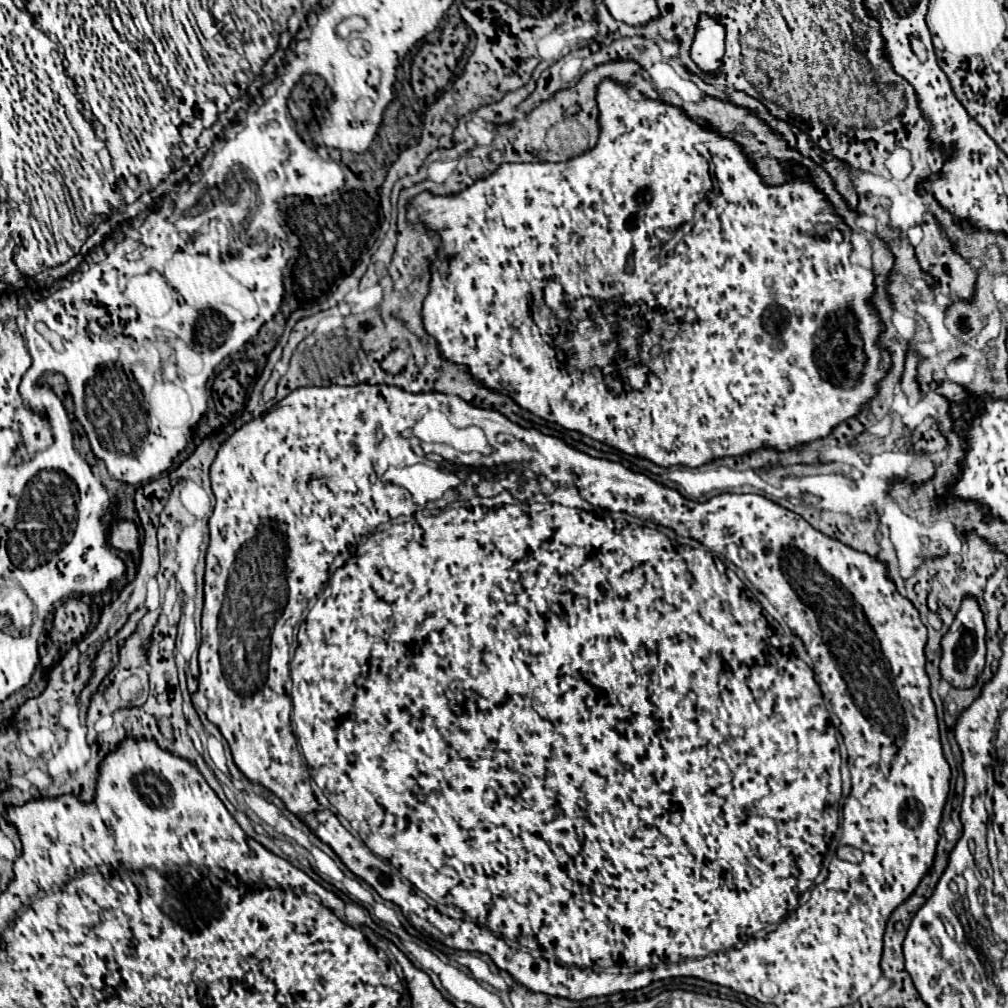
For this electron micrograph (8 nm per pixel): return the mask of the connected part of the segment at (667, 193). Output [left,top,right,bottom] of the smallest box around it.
[407,79,891,467]

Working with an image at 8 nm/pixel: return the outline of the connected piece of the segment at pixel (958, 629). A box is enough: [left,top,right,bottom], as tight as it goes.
[939,597,985,689]

